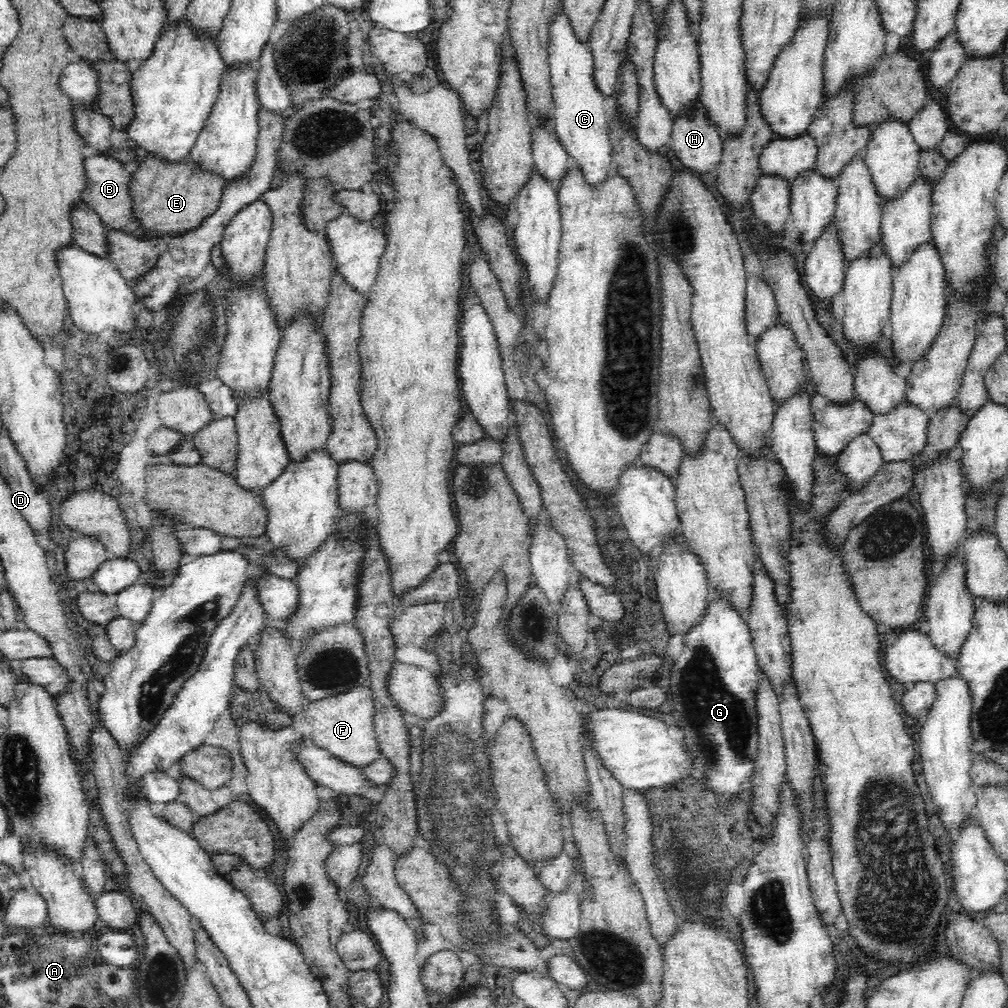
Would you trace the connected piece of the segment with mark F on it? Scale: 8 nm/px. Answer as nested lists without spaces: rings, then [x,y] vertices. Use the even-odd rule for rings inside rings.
[[[358,686],[337,696],[311,701],[301,713],[310,723],[310,736],[315,746],[328,750],[344,762],[364,768],[382,757],[375,732],[374,694],[368,686]]]

